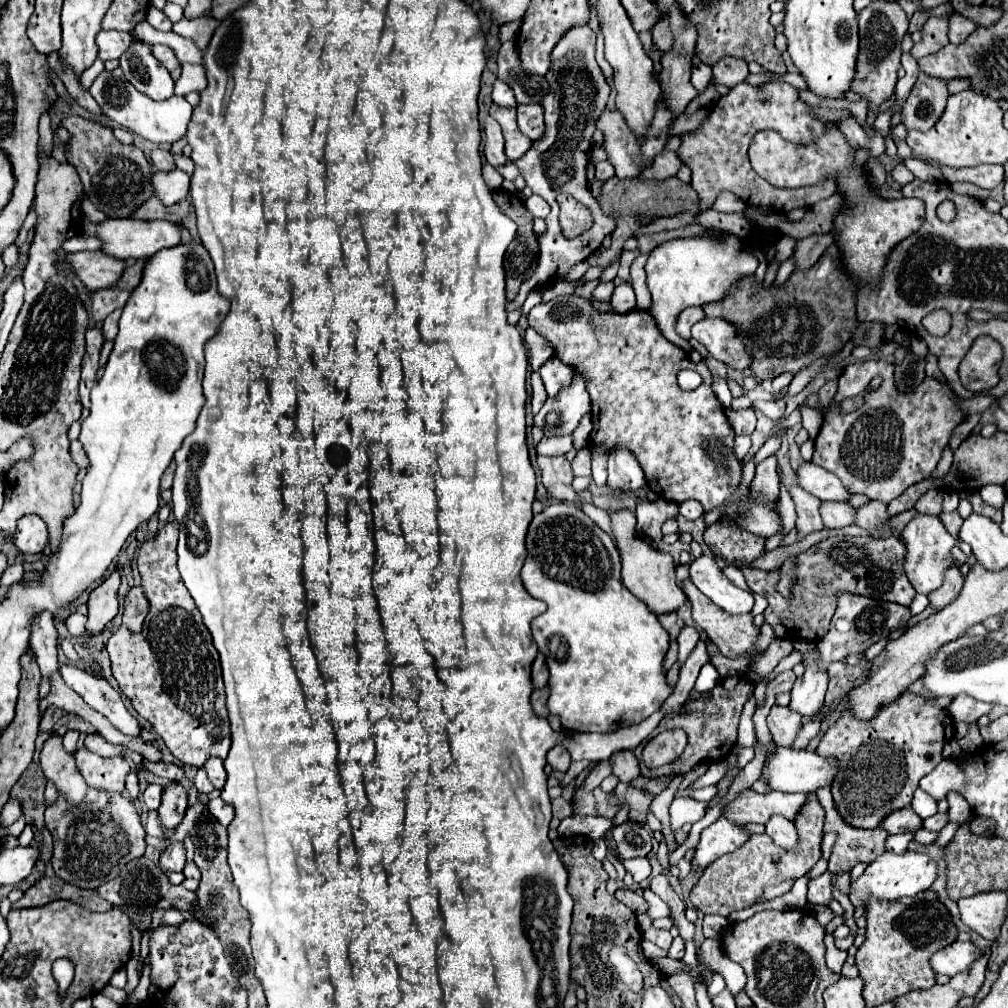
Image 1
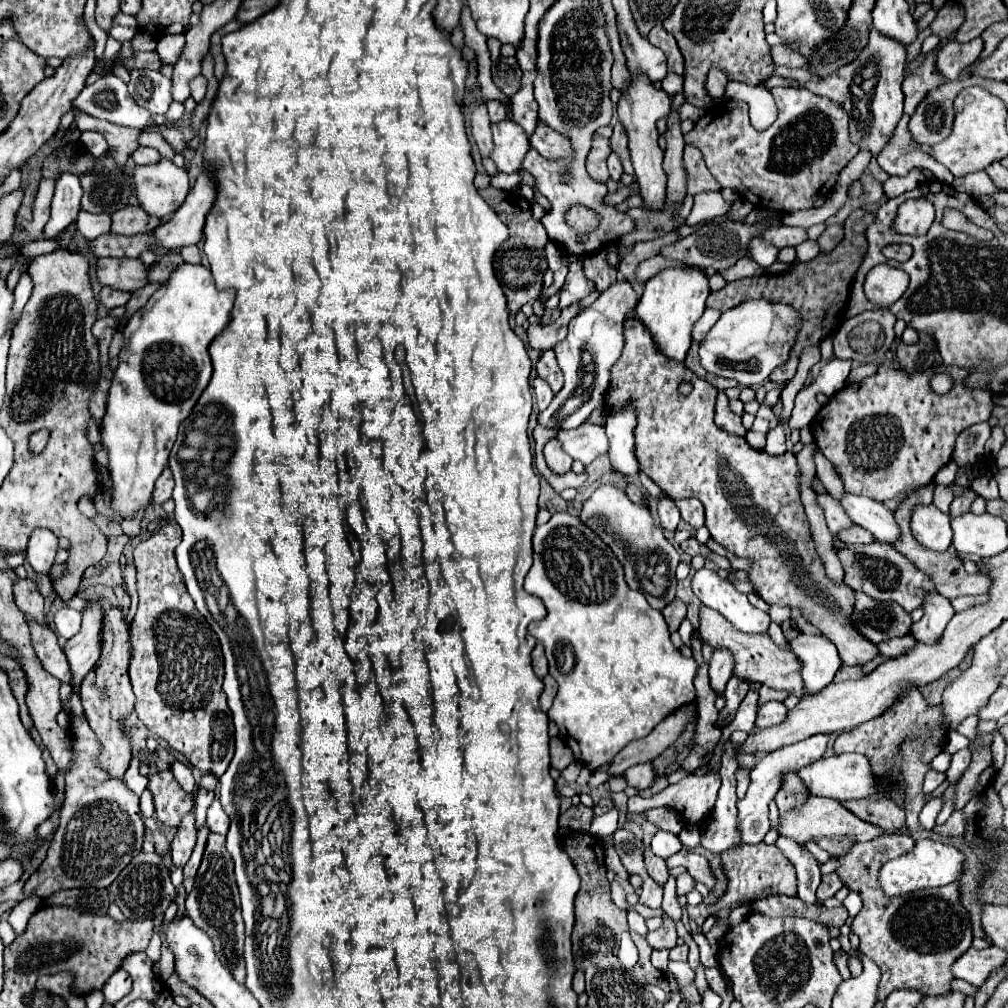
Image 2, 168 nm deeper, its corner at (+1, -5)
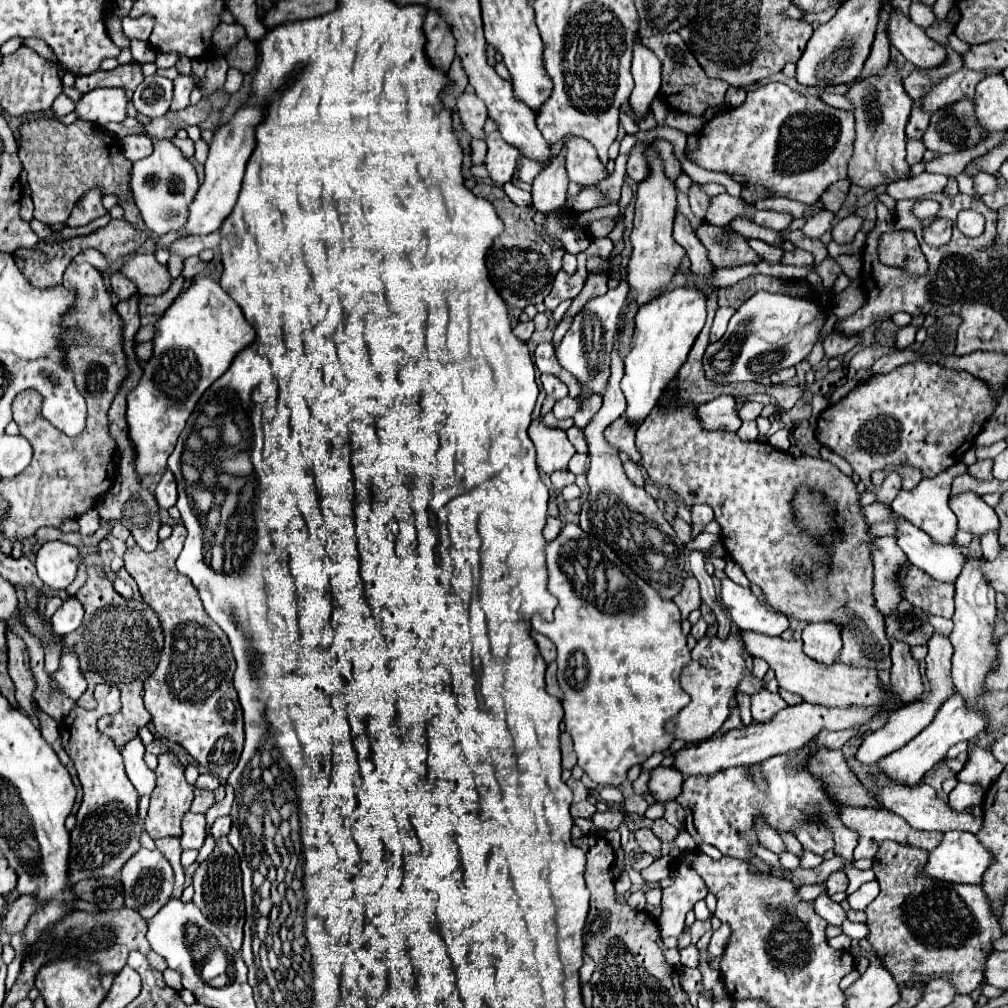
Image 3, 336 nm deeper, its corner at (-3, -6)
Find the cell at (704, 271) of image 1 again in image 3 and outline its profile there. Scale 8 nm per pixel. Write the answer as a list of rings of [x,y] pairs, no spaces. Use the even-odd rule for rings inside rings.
[[[675,288],[639,308],[635,316],[633,350],[625,356],[625,376],[621,380],[621,390],[627,398],[625,414],[633,426],[639,426],[647,418],[667,384],[677,376],[677,370],[683,366],[695,338],[705,326],[705,318],[705,296],[697,288]]]

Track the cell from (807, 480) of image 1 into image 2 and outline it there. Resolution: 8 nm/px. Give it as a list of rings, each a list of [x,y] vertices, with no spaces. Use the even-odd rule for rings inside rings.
[[[843,493],[839,503],[849,519],[871,531],[877,541],[893,543],[899,537],[897,523],[893,521],[893,511],[883,507],[883,503],[853,493]]]

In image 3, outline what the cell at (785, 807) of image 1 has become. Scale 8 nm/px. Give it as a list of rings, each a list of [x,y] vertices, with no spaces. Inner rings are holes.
[[[879,806],[879,808],[841,808],[841,820],[847,826],[851,826],[851,830],[857,830],[857,834],[861,834],[857,850],[855,850],[855,860],[859,860],[859,858],[873,858],[877,854],[879,846],[885,840],[893,840],[893,842],[903,844],[903,846],[917,846],[917,848],[923,848],[925,852],[935,850],[941,844],[941,840],[943,840],[941,838],[943,834],[913,830],[899,814],[887,810],[885,806]]]

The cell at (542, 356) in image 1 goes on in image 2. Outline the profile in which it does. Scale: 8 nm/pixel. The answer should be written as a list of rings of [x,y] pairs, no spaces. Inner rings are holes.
[[[575,303],[567,309],[561,309],[561,317],[551,325],[529,325],[527,339],[531,349],[535,349],[537,353],[545,353],[553,349],[559,341],[563,341],[567,335],[567,323],[577,315],[577,311],[579,311],[579,305]]]

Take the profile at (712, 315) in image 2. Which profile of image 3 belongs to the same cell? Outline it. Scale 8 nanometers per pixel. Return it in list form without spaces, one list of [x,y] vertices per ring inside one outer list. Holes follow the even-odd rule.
[[[717,308],[715,322],[713,322],[713,326],[711,326],[711,338],[709,338],[709,342],[717,342],[717,340],[725,334],[727,324],[729,324],[729,320],[731,320],[733,314],[735,314],[733,308]]]

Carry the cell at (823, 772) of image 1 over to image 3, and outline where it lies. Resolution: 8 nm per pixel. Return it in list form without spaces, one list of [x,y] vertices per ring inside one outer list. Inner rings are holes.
[[[889,782],[889,786],[879,788],[879,802],[889,806],[889,810],[903,816],[915,830],[935,830],[935,832],[971,832],[977,834],[983,826],[983,816],[975,816],[971,810],[955,810],[945,800],[939,800],[935,790],[929,784],[917,784],[917,786],[901,786],[897,782]]]

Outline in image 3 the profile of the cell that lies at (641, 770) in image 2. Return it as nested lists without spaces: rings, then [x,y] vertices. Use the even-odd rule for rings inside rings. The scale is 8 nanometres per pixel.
[[[657,766],[651,770],[649,790],[657,802],[675,800],[681,794],[681,786],[683,786],[681,772],[673,770],[673,768],[663,768],[663,766]]]

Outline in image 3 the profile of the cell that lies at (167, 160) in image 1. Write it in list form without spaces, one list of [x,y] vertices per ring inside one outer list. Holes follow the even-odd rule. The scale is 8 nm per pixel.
[[[131,134],[131,136],[125,136],[121,140],[121,148],[123,148],[123,154],[131,162],[135,162],[135,160],[141,160],[141,158],[149,156],[149,150],[153,150],[153,144],[151,144],[151,140],[147,136]]]

